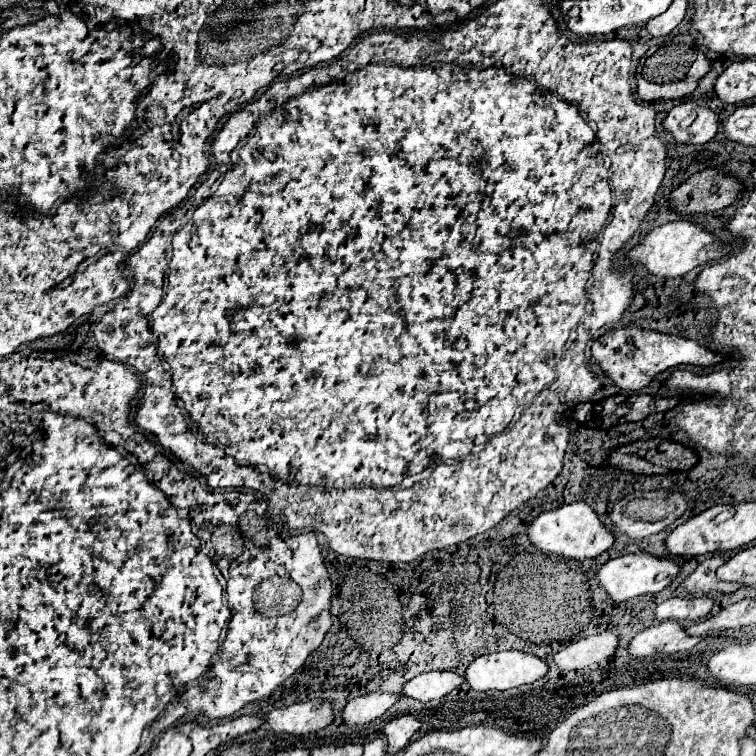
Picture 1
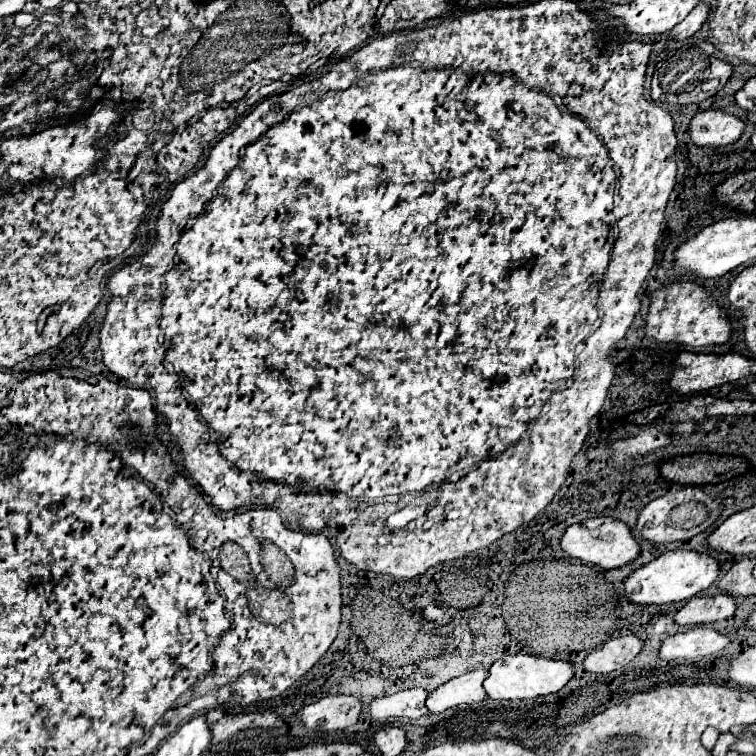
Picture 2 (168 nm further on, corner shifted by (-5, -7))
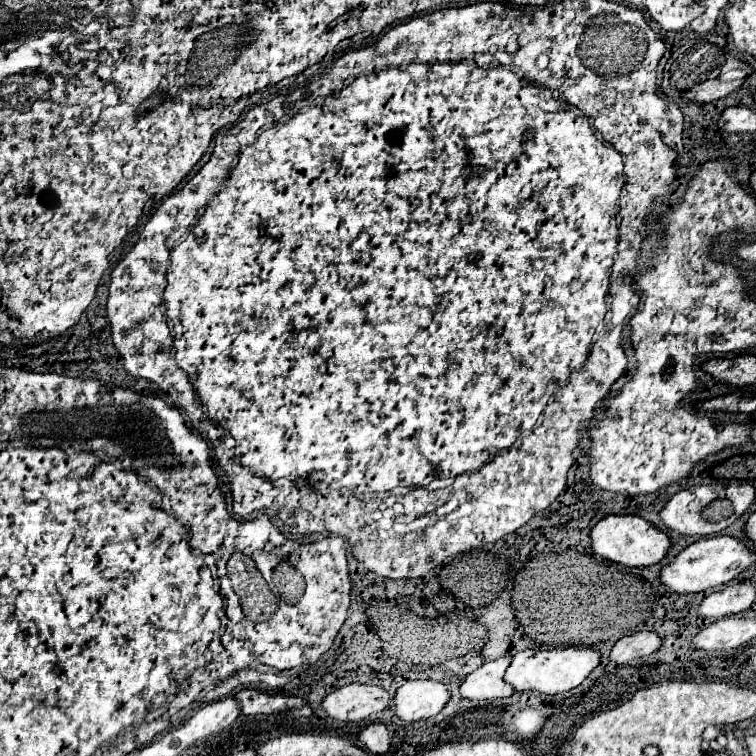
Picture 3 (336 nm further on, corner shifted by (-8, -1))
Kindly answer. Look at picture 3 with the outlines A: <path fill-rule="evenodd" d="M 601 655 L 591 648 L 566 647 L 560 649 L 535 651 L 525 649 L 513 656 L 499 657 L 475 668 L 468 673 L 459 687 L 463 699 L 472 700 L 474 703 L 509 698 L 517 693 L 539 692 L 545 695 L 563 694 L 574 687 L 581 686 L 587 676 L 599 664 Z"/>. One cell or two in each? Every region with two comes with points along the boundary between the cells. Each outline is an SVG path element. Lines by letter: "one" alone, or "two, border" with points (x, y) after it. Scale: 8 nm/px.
A: two, border (512, 656), (502, 678), (516, 691)

